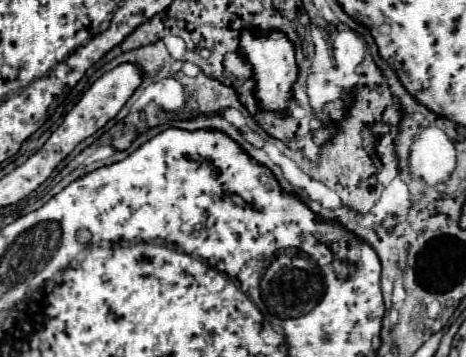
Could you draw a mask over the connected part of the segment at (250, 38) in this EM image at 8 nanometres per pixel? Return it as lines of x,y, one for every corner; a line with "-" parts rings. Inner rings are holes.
242,31
240,37
240,55
248,59
248,63
254,67
254,79
258,83
256,99
258,105
266,111
284,111
292,105
292,85
298,77
298,67
294,59
294,45
286,39
284,33
272,31
266,37
254,37
252,31

